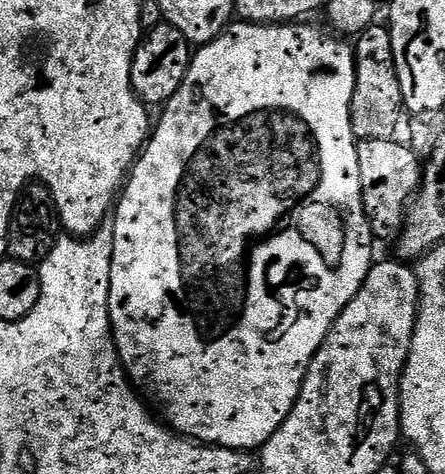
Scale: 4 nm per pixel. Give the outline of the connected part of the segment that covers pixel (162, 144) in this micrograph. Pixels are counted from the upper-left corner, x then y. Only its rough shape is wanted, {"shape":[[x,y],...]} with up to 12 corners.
{"shape":[[236,20],[114,206],[120,365],[259,451],[372,270],[356,55]]}

